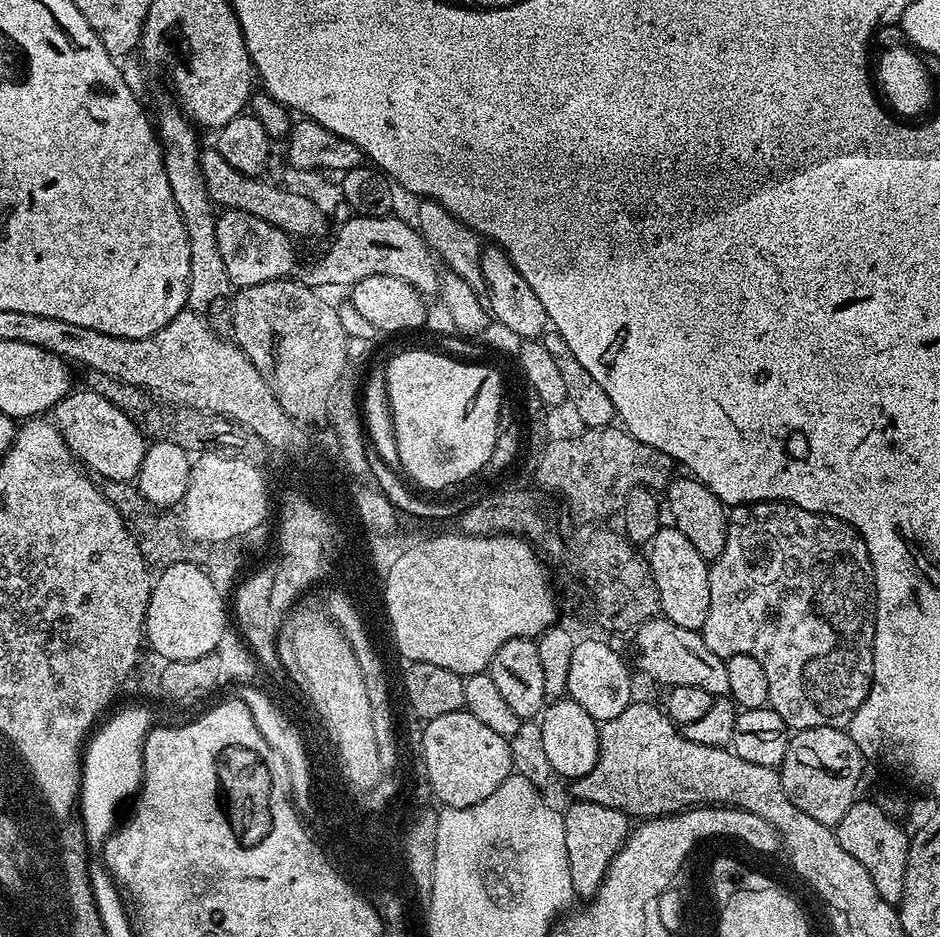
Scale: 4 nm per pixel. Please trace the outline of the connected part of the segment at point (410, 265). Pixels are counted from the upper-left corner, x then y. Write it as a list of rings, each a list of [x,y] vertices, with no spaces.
[[[349,215],[349,220],[336,232],[328,252],[324,252],[302,275],[309,287],[324,290],[327,284],[357,284],[370,274],[390,274],[410,282],[421,294],[431,298],[437,295],[441,273],[436,272],[437,257],[423,236],[411,223],[399,220],[399,215],[357,216]]]

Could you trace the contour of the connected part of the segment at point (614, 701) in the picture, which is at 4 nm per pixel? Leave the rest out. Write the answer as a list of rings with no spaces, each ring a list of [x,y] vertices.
[[[596,638],[577,641],[567,668],[565,691],[569,699],[578,702],[600,724],[622,714],[634,698],[632,678],[625,662],[610,645]]]

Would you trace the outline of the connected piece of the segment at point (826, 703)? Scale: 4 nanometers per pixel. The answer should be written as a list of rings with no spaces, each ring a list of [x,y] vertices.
[[[757,502],[754,504],[737,504],[728,512],[728,533],[726,546],[722,554],[708,565],[710,578],[710,614],[706,618],[702,635],[706,646],[714,654],[727,658],[734,654],[750,654],[758,658],[762,670],[766,670],[766,682],[770,682],[768,704],[784,719],[789,729],[801,728],[843,728],[854,718],[854,714],[868,697],[872,685],[872,667],[874,666],[874,630],[876,613],[874,611],[874,585],[872,583],[872,563],[863,540],[844,520],[833,516],[821,516],[818,512],[802,510],[793,504],[783,502]]]

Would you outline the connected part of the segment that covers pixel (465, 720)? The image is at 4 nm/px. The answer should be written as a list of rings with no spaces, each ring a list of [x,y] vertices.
[[[466,710],[451,712],[450,714],[438,714],[438,718],[427,721],[423,725],[424,733],[420,736],[419,759],[426,764],[427,773],[430,774],[429,784],[432,787],[432,795],[437,801],[441,800],[444,808],[465,808],[482,802],[482,798],[490,798],[502,782],[506,782],[508,776],[513,775],[514,769],[510,758],[509,737],[502,734],[494,734],[490,726],[478,722],[474,714]]]

